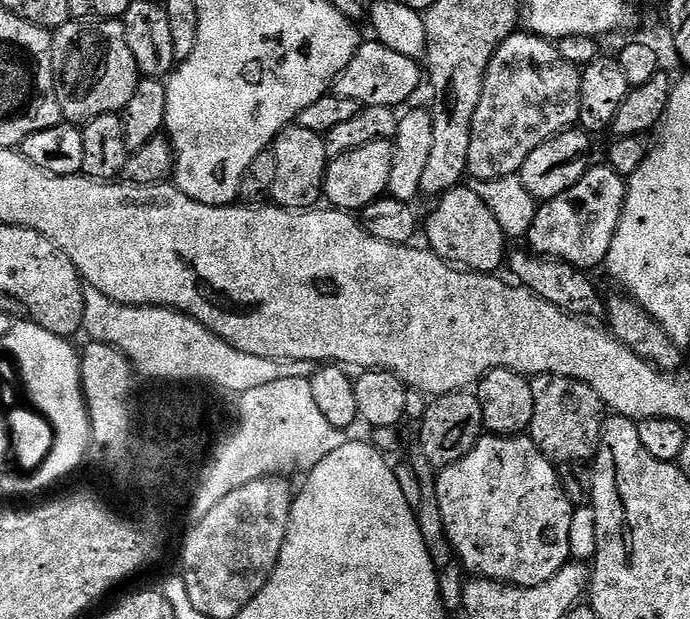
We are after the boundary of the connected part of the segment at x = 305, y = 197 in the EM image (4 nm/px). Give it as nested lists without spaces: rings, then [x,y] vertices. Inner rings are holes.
[[[299,122],[289,124],[276,136],[270,150],[274,154],[274,163],[278,165],[274,169],[274,186],[272,187],[271,199],[279,207],[293,210],[307,210],[317,207],[324,195],[324,179],[326,178],[326,170],[330,159],[326,154],[323,135],[314,130],[306,130]]]

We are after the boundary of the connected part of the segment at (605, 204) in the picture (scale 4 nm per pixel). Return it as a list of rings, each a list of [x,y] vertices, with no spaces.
[[[607,163],[589,167],[584,177],[570,190],[543,201],[534,214],[534,226],[526,237],[527,247],[537,256],[565,260],[576,268],[593,270],[607,261],[610,242],[622,218],[624,199],[628,193],[625,177],[619,176]]]

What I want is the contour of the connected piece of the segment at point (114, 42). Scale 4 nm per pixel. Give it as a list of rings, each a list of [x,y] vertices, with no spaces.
[[[73,18],[55,29],[52,32],[52,65],[61,117],[77,126],[102,118],[102,114],[123,113],[142,79],[120,18]]]

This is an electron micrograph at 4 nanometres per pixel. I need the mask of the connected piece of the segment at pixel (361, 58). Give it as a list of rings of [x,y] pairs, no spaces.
[[[379,42],[361,43],[360,48],[350,58],[350,66],[338,74],[338,78],[332,84],[332,92],[342,98],[354,98],[361,106],[386,106],[399,109],[420,88],[422,84],[422,68],[415,59],[397,51],[388,49]]]

